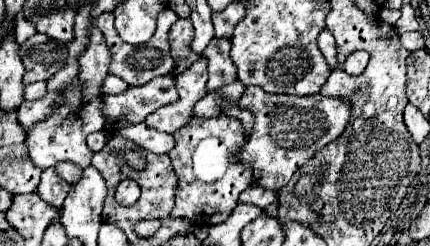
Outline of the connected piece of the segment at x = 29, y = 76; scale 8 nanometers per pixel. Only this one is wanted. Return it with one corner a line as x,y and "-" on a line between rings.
34,34
28,42
20,44
20,58
24,64
24,84
52,78
66,62
66,44
48,38
46,34

